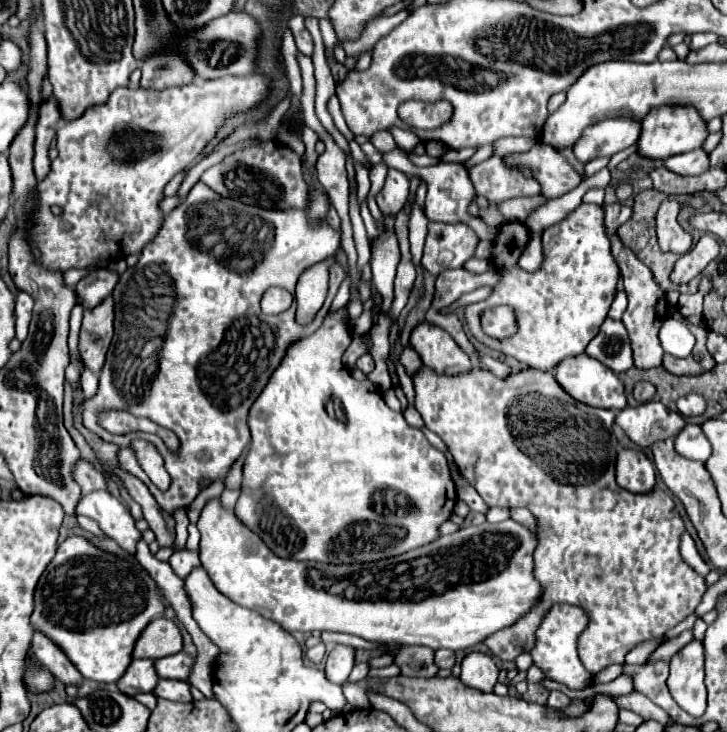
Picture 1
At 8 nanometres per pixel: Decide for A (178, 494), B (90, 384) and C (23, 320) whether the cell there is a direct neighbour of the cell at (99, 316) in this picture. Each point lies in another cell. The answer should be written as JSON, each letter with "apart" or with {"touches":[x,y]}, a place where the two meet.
{"A":{"touches":[112,335]},"B":{"touches":[91,371]},"C":"apart"}

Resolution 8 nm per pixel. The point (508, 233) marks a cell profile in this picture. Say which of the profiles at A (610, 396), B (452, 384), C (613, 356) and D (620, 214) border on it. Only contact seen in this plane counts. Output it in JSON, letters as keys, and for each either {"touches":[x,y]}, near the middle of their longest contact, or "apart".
{"A":{"touches":[565,358]},"B":{"touches":[538,368]},"C":{"touches":[596,333]},"D":{"touches":[604,224]}}

